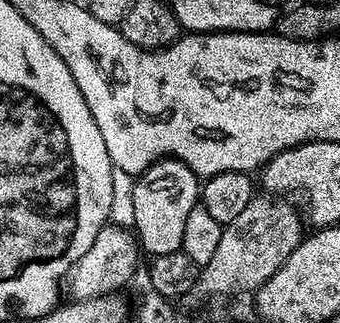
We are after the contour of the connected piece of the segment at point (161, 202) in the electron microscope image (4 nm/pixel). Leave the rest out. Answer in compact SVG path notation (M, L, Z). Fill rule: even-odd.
M170 158L152 163L143 175L133 185L135 221L132 230L137 236L140 250L149 257L180 251L187 216L199 201L198 176L183 161Z

